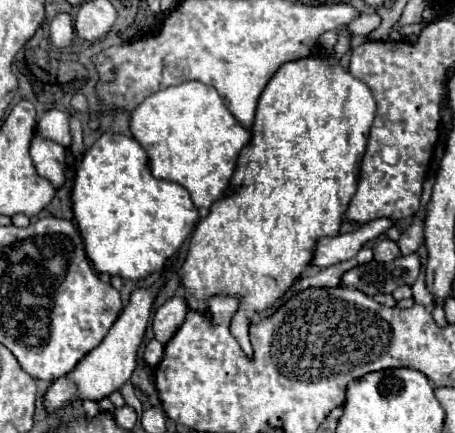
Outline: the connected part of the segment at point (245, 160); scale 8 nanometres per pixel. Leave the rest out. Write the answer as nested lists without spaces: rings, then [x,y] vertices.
[[[338,30],[324,32],[316,40],[316,52],[282,64],[270,78],[258,100],[256,118],[250,128],[252,138],[240,152],[230,192],[216,200],[210,206],[210,214],[198,222],[182,264],[182,284],[188,292],[190,310],[206,312],[204,302],[210,296],[240,296],[240,310],[232,318],[230,332],[248,356],[252,356],[248,340],[250,320],[254,314],[270,308],[310,266],[318,238],[338,234],[342,214],[356,194],[360,156],[366,152],[376,102],[368,86],[342,66],[336,56],[336,44]]]

